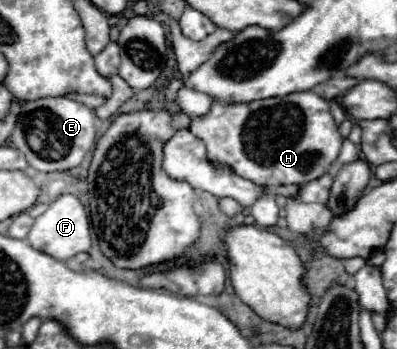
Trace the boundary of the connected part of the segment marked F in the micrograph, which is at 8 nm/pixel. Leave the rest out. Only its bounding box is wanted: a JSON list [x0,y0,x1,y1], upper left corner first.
[28,195,90,261]

